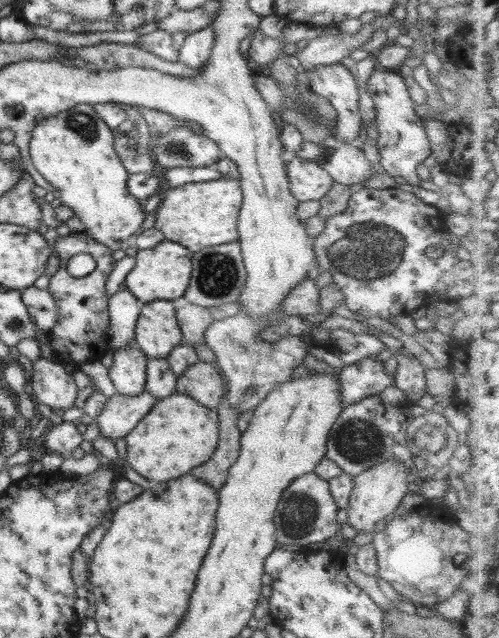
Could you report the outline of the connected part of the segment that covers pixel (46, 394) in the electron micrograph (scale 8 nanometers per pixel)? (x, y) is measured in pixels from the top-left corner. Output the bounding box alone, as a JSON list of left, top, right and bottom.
[29,357,78,410]

